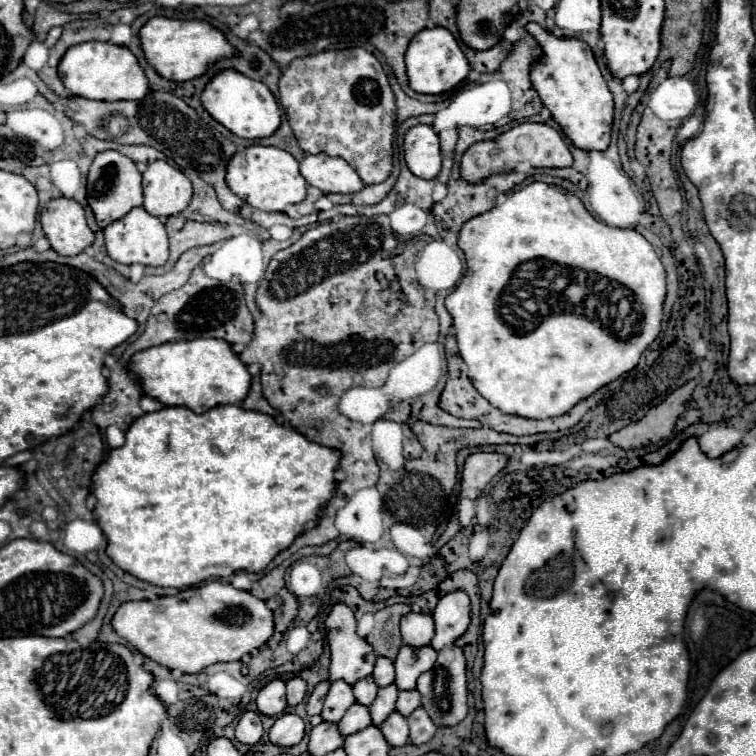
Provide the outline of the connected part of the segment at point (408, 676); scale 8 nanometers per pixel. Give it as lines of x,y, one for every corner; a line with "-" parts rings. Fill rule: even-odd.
402,646
396,660
396,686
398,690
414,690
420,674
428,672
436,662
436,652
432,646
424,646
422,650
410,650
410,646

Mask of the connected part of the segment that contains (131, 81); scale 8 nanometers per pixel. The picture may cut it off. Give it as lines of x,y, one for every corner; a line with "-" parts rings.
82,42
68,48
58,72
74,96
90,100
142,100
150,92
148,78
138,58
126,46
110,42

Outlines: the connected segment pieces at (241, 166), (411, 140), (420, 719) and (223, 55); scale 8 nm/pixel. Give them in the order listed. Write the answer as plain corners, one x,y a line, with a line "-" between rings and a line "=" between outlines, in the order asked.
260,144
248,146
234,154
228,166
226,184
244,202
264,212
284,212
288,204
302,202
306,198
308,186
308,182
300,174
300,164
292,154
274,146
260,146
=
418,124
410,128
404,138
404,152
408,168
418,178
424,180
438,178
442,168
442,156
440,156
438,134
432,130
432,126
=
416,708
416,710
408,716
408,724
410,724
410,740
412,740
412,744
416,744
416,746
426,744
426,742
436,734
434,722
430,722
430,716
428,716
426,710
422,710
422,708
=
164,16
150,18
146,26
140,30
140,42
148,62
156,68
156,72
162,78
172,82
186,82
200,78
202,74
206,74
210,64
240,56
240,52
226,40
224,32
220,32
206,20
178,20

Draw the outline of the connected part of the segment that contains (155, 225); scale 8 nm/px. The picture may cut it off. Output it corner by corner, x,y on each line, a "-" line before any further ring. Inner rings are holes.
144,208
130,210
124,218
112,222
104,228
106,250
108,256
120,264
146,264
146,266
162,266
168,260
168,234
160,218
148,214

